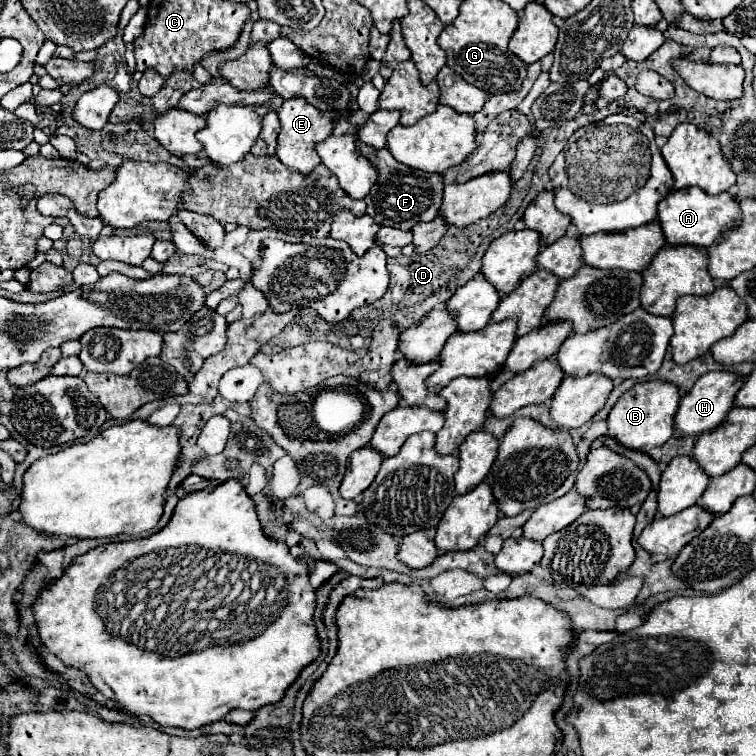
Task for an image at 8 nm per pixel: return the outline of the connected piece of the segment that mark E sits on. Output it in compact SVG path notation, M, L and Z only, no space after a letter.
M289 98L285 104L277 110L281 132L279 132L279 144L277 144L277 158L301 174L309 174L317 164L321 164L321 158L315 152L315 144L323 142L333 132L333 112L321 112L313 104L301 98Z

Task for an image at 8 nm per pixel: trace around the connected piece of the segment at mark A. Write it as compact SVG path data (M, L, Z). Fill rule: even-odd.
M701 188L673 190L661 202L661 212L659 212L659 222L667 238L667 244L691 244L691 246L703 246L703 248L709 248L727 230L737 228L737 224L741 224L741 218L743 216L741 216L739 202L729 192L711 196L701 192Z

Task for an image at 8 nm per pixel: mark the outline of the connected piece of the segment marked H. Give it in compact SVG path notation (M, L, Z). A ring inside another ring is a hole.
M729 370L703 374L695 382L695 386L681 398L679 410L675 414L675 428L677 428L677 432L681 436L699 436L705 430L717 428L725 420L727 412L733 408L735 394L739 392L741 386L743 386L743 378L739 374L735 374L735 372L729 372Z

